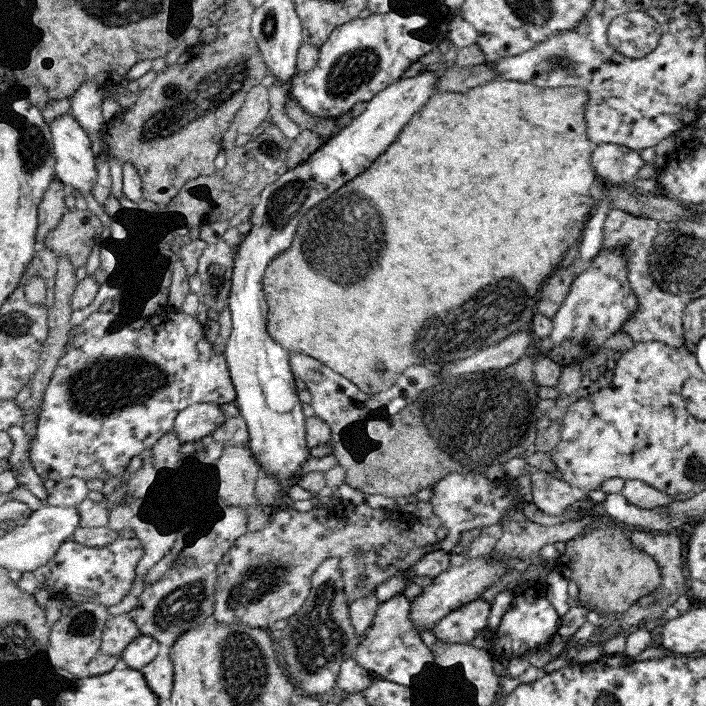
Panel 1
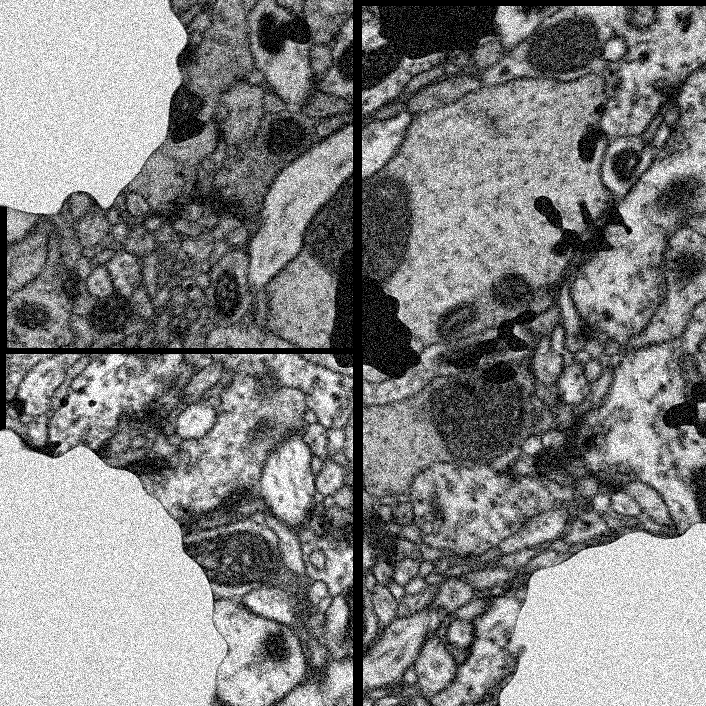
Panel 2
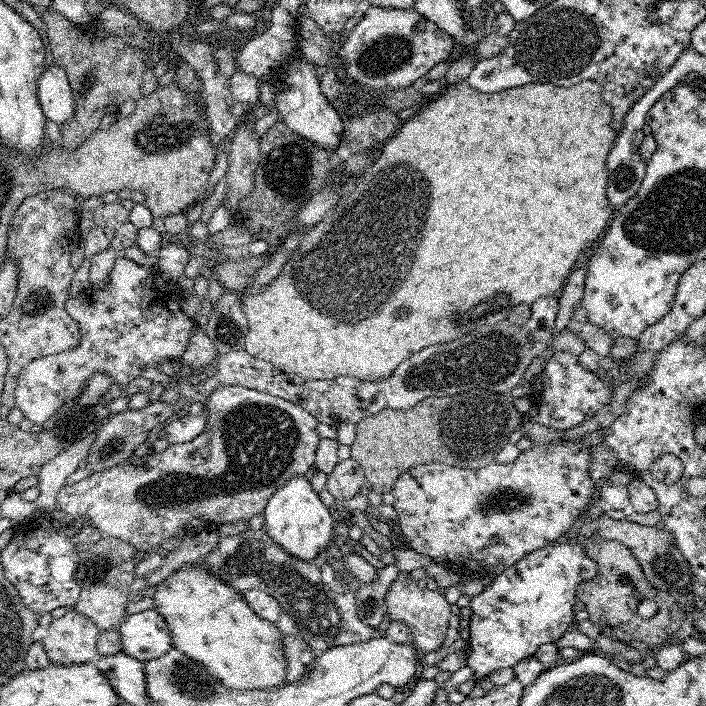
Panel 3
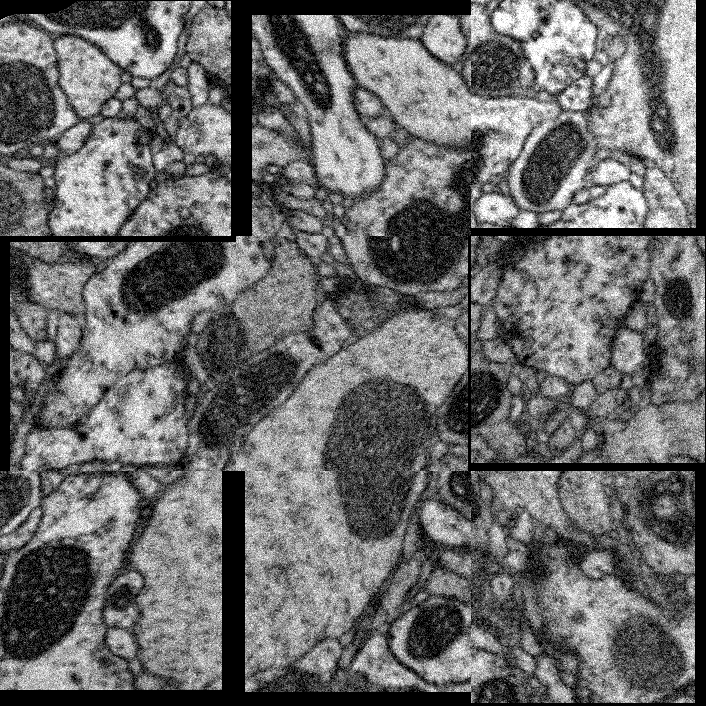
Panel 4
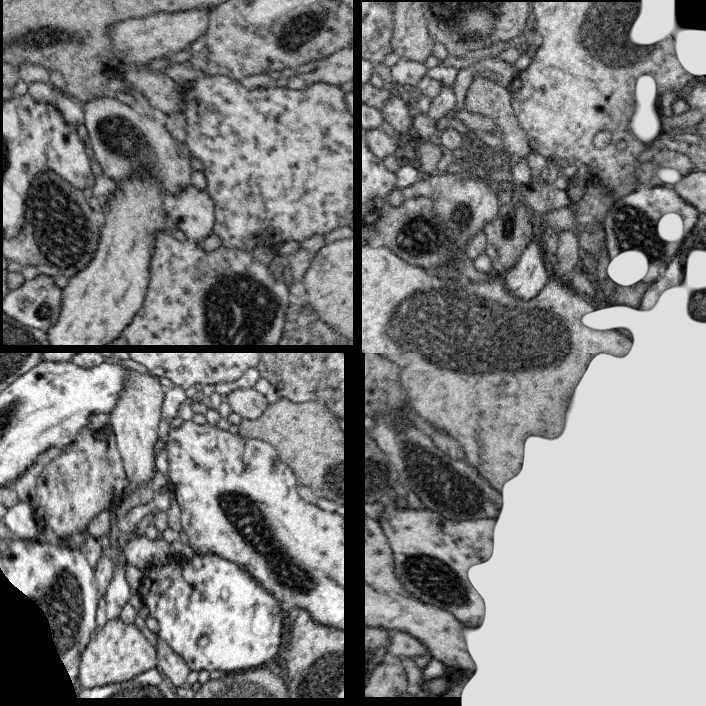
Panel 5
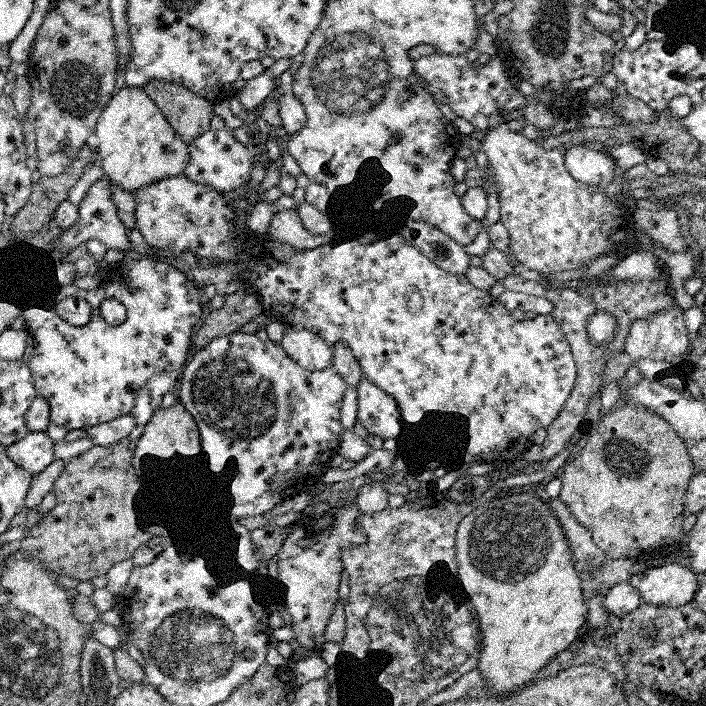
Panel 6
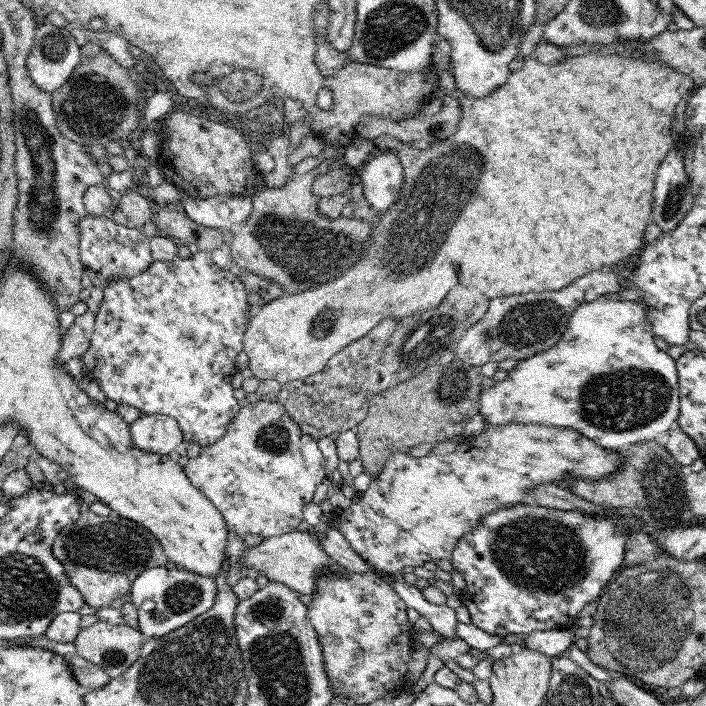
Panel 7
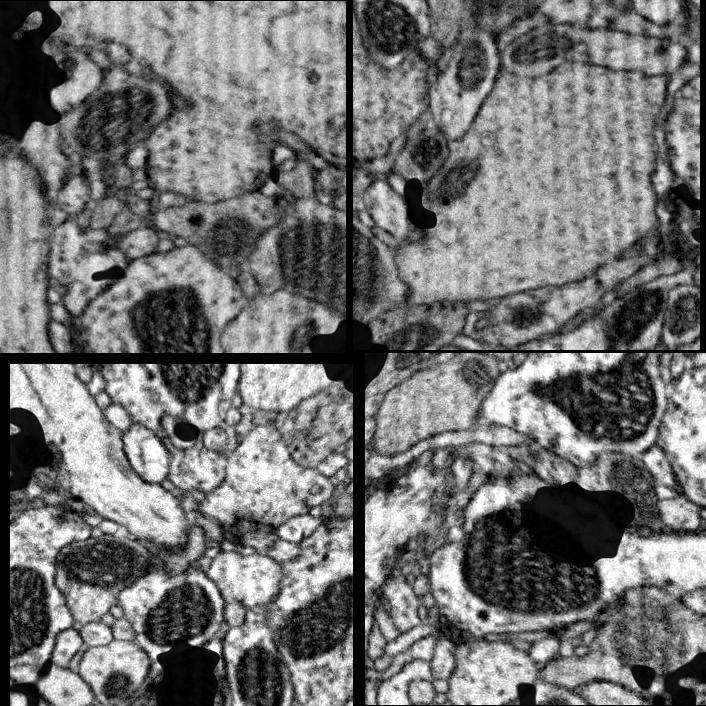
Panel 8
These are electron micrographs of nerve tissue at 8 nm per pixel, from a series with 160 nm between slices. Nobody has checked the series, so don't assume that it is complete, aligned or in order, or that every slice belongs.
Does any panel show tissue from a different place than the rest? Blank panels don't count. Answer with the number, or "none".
6

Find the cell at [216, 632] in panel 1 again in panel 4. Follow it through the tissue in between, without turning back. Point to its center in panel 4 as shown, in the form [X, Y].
[426, 99]

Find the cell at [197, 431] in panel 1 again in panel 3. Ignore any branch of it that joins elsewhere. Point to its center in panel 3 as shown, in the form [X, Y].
[184, 429]

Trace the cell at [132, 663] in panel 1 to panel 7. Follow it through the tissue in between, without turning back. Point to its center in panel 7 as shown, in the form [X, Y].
[169, 598]

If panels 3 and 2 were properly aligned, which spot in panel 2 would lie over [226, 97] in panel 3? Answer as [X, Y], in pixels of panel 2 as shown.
[216, 86]

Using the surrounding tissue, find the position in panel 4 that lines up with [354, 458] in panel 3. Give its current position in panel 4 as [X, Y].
[317, 253]

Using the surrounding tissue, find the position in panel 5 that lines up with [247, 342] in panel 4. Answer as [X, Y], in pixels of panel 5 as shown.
[337, 459]

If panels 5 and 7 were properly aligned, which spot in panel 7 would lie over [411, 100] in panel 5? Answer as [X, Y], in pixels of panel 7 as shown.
[146, 189]

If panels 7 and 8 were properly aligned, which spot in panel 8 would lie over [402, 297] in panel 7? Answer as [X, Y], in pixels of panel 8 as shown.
[391, 301]

